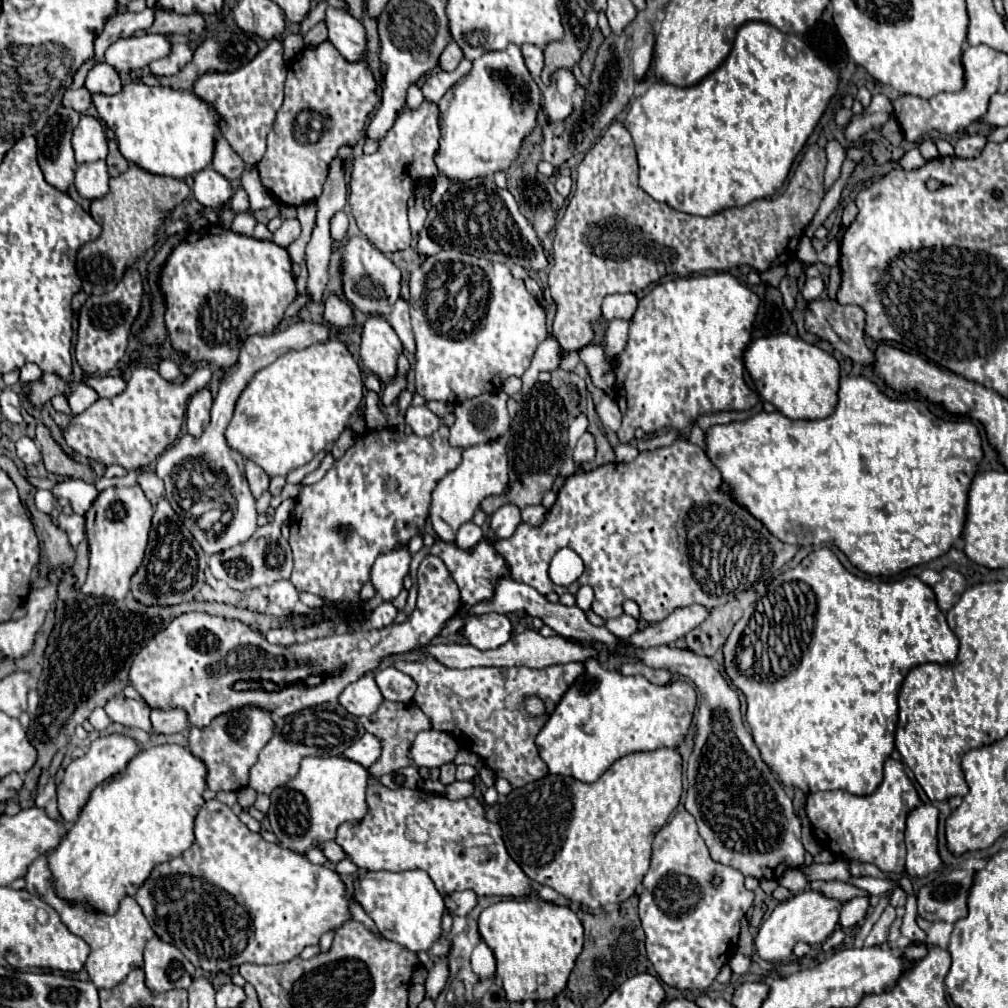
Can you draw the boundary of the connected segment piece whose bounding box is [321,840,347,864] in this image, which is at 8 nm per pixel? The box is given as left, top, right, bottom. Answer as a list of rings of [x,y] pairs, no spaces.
[[[331,840],[331,842],[327,842],[321,850],[325,852],[327,860],[329,860],[329,862],[333,862],[333,864],[337,864],[337,862],[341,862],[341,860],[345,860],[345,858],[347,858],[347,854],[343,852],[343,848],[339,848],[339,844],[335,844],[333,840]]]

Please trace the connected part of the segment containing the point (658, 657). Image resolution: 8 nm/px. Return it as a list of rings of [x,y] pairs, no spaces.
[[[659,646],[659,648],[623,648],[625,658],[643,660],[651,668],[665,668],[673,674],[681,674],[695,682],[699,690],[699,714],[697,714],[697,734],[693,752],[689,756],[687,778],[689,790],[685,798],[685,808],[697,820],[701,838],[705,840],[709,854],[715,862],[737,868],[743,876],[753,876],[757,880],[771,878],[779,880],[787,870],[801,868],[805,864],[805,848],[801,844],[801,822],[793,810],[791,798],[785,794],[783,786],[777,784],[775,774],[761,760],[761,754],[741,720],[741,708],[735,688],[719,674],[707,656],[697,656],[689,650]]]

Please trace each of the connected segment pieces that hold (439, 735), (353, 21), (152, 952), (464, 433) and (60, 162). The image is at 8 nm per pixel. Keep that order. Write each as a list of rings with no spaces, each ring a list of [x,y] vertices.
[[[427,730],[417,734],[417,740],[409,752],[411,760],[415,766],[425,766],[425,768],[435,768],[443,766],[447,762],[453,762],[457,756],[457,742],[453,736],[437,730]]]
[[[327,6],[325,26],[329,32],[329,40],[349,62],[357,62],[363,58],[363,54],[367,52],[367,38],[363,24],[355,16],[351,16],[343,8]]]
[[[153,936],[143,952],[145,984],[151,992],[167,992],[173,988],[189,988],[195,978],[195,966],[179,952],[179,948]]]
[[[501,392],[481,394],[455,406],[455,424],[449,434],[449,444],[465,448],[471,444],[499,440],[509,430],[507,414],[509,396]]]
[[[61,106],[37,136],[39,168],[45,180],[63,194],[67,194],[75,178],[77,162],[73,158],[71,132],[79,124],[79,118],[81,114],[77,114],[75,110]]]

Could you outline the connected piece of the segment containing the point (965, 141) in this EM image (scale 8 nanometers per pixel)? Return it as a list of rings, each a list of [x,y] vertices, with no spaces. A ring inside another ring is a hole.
[[[983,134],[977,136],[963,136],[957,144],[955,144],[955,156],[957,158],[975,158],[981,154],[981,150],[985,148],[987,138]]]

